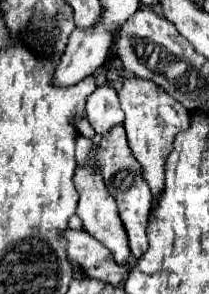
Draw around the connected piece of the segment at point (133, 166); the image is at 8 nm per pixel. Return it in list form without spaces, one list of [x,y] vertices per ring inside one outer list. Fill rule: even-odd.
[[[116,125],[106,135],[102,135],[98,163],[102,165],[104,183],[106,183],[108,191],[112,193],[112,197],[118,203],[118,215],[120,215],[120,221],[122,221],[126,235],[128,235],[130,253],[132,253],[134,259],[140,259],[140,255],[144,255],[144,251],[148,249],[146,227],[148,227],[148,215],[150,215],[150,209],[152,209],[152,193],[150,193],[150,187],[142,179],[140,163],[134,159],[132,151],[128,147],[126,131],[124,131],[122,125]]]

